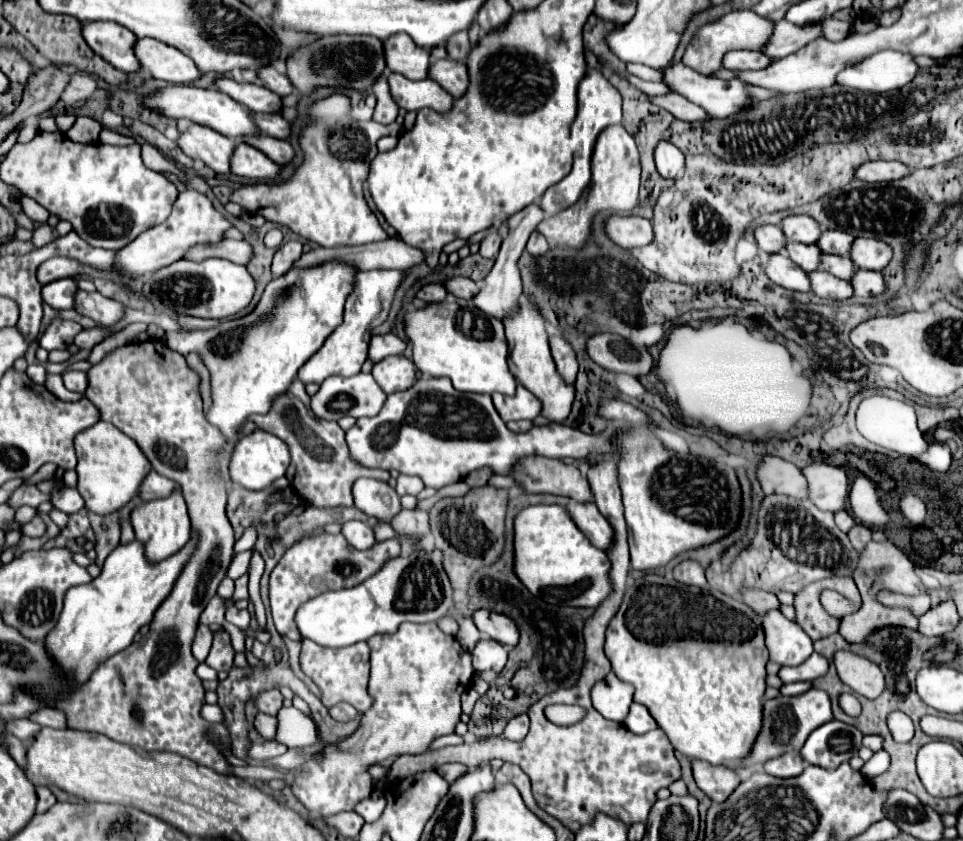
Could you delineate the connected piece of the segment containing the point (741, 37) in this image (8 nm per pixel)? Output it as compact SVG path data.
M732 10L728 14L724 14L722 18L718 18L716 22L710 22L710 24L704 24L698 34L690 40L690 44L686 46L684 50L684 56L682 56L682 64L690 66L692 70L704 74L704 76L710 76L714 70L718 70L722 66L722 58L726 52L730 50L760 50L764 46L764 40L768 40L772 32L772 22L762 18L762 16L756 16L754 12L750 10Z

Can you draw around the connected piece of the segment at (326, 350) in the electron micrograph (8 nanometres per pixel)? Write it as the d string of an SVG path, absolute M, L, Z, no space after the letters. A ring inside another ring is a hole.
M372 270L372 272L354 274L354 288L346 300L342 324L328 336L322 348L298 372L298 378L304 384L310 384L310 382L322 384L328 376L334 376L334 374L354 376L360 372L364 360L368 358L368 344L372 338L370 334L376 326L380 326L388 318L394 296L402 280L406 278L406 274L408 274L406 270Z

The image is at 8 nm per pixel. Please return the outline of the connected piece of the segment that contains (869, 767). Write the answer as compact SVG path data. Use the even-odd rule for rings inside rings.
M880 750L880 752L876 752L876 754L862 766L860 772L862 772L868 780L872 780L876 774L886 772L888 768L890 768L890 756L888 756L888 752Z

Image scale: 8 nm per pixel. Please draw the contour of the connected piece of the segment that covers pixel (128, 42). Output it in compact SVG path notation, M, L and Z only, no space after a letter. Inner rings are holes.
M88 22L84 26L82 36L88 42L88 46L114 68L128 74L142 70L134 54L138 38L128 28L116 22Z

